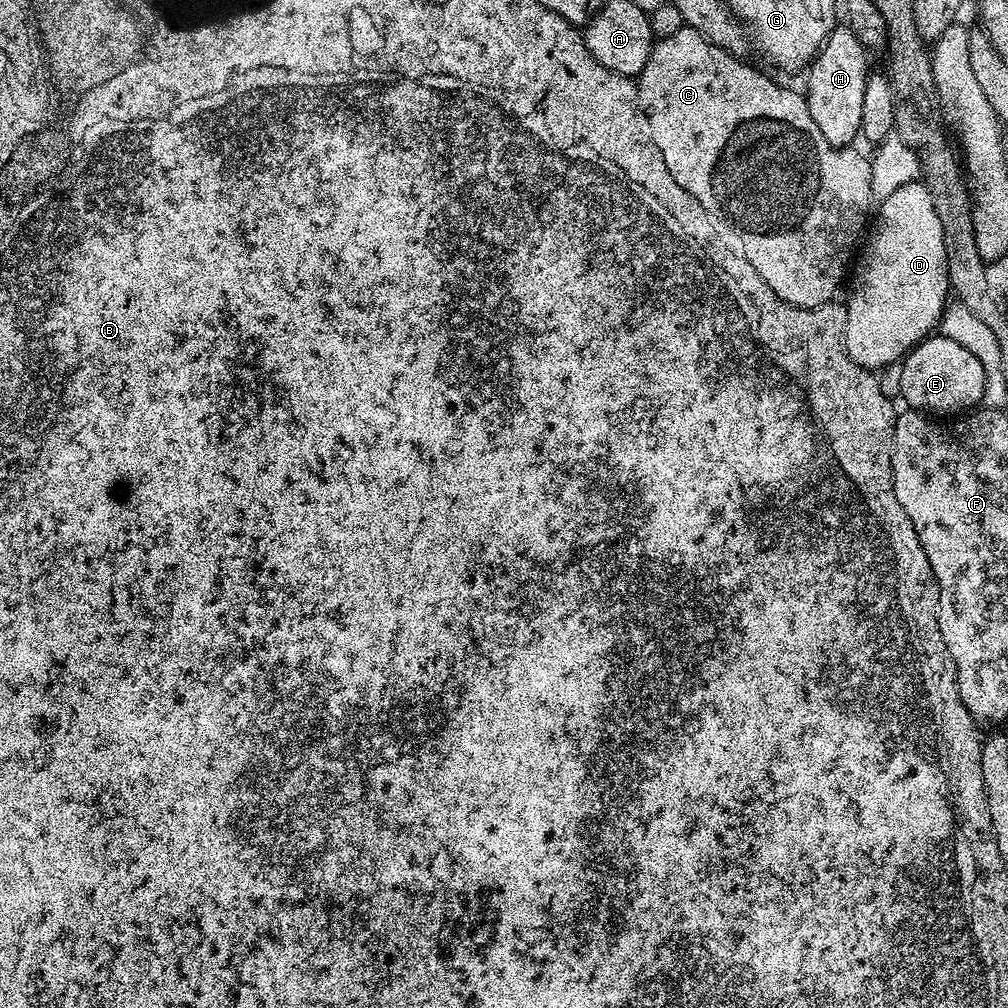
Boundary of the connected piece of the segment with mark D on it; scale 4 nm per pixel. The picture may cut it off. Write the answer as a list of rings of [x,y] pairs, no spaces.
[[[921,181],[900,186],[889,198],[879,203],[857,257],[857,266],[858,270],[855,269],[851,277],[852,288],[845,305],[847,320],[844,327],[844,349],[848,357],[863,368],[881,370],[892,363],[899,363],[912,348],[933,333],[948,306],[948,296],[950,298],[942,224],[935,213],[930,192]]]

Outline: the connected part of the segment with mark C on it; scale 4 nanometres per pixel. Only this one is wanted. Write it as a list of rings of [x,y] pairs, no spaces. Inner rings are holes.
[[[685,26],[682,30],[678,30],[678,34],[670,34],[670,38],[662,38],[653,43],[650,58],[646,58],[646,66],[642,66],[639,76],[635,77],[636,106],[640,109],[648,135],[651,136],[654,146],[658,146],[662,154],[662,162],[666,162],[666,170],[670,170],[674,182],[678,182],[678,186],[682,186],[686,194],[698,198],[700,205],[709,214],[717,216],[719,220],[725,220],[732,227],[741,252],[746,254],[750,266],[754,266],[754,270],[762,274],[766,286],[770,286],[770,290],[774,290],[774,294],[778,294],[778,298],[782,298],[782,302],[790,306],[817,308],[829,303],[835,297],[832,295],[835,294],[836,287],[843,282],[844,275],[846,275],[845,280],[849,275],[848,263],[850,265],[853,263],[854,253],[865,235],[866,225],[874,208],[870,186],[872,161],[867,155],[864,157],[856,146],[833,148],[830,142],[826,142],[822,130],[818,130],[814,118],[810,118],[810,106],[801,93],[799,96],[794,89],[775,84],[766,73],[759,72],[758,69],[744,63],[748,62],[741,57],[731,56],[726,50],[702,38],[698,30]]]

